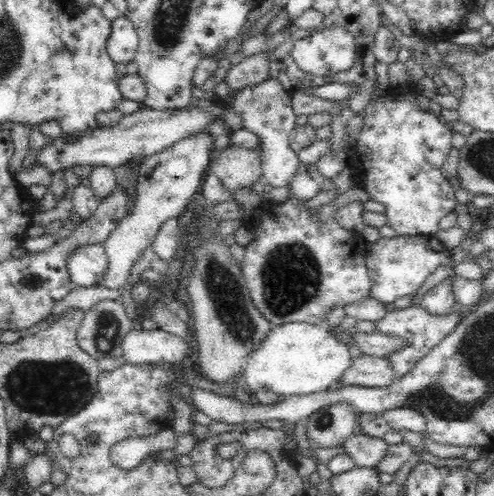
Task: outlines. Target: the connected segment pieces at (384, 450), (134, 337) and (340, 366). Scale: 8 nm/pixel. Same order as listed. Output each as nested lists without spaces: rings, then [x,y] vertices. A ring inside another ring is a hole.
[[[357,432],[350,437],[342,445],[346,446],[345,453],[355,461],[356,466],[376,467],[388,457],[390,444],[383,439]]]
[[[155,329],[130,330],[122,342],[122,357],[132,365],[180,365],[190,354],[186,343],[171,333]]]
[[[287,323],[272,327],[266,340],[246,356],[241,383],[250,394],[268,390],[283,398],[316,393],[340,379],[352,357],[353,351],[338,343],[326,325]]]

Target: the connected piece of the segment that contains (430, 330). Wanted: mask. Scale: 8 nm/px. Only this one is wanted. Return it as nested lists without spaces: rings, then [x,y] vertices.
[[[422,306],[404,308],[404,310],[397,310],[395,312],[389,312],[389,314],[382,318],[382,320],[375,323],[376,331],[384,335],[389,335],[390,337],[398,337],[404,341],[406,344],[402,348],[392,350],[388,356],[386,356],[386,361],[390,362],[390,369],[396,377],[400,378],[404,374],[412,371],[415,368],[416,362],[421,360],[432,348],[435,348],[440,344],[440,340],[444,339],[444,336],[448,336],[456,324],[459,324],[460,320],[465,313],[457,314],[455,312],[449,313],[444,317],[428,315],[428,312],[422,309]]]

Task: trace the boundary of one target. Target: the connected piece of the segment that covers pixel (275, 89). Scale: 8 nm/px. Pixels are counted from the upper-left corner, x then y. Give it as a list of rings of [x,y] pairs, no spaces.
[[[270,78],[253,84],[248,91],[231,92],[224,81],[214,90],[218,95],[219,102],[228,99],[235,113],[242,117],[243,126],[258,137],[259,145],[256,149],[261,160],[264,184],[274,188],[290,188],[290,182],[292,182],[298,166],[302,163],[299,159],[299,153],[290,147],[290,141],[288,141],[290,132],[297,125],[296,115],[292,111],[290,92],[284,90],[284,87],[277,80]]]

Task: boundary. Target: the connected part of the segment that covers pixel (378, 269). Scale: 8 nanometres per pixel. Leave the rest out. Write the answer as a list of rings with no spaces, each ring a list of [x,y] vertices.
[[[436,235],[380,237],[365,246],[365,265],[371,280],[370,295],[379,302],[395,303],[398,299],[414,294],[430,274],[438,268],[448,266],[454,269],[456,261],[448,249]]]

